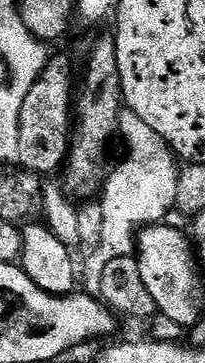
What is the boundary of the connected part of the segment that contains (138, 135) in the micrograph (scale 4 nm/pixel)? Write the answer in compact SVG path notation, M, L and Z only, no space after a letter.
M128 109L119 116L119 139L120 135L125 142L125 156L112 164L99 196L103 209L102 235L85 263L85 275L83 271L83 287L85 283L84 290L89 293L100 292L103 269L107 269L109 262L134 254L142 229L164 224L169 210L172 212L177 206L179 163L165 140L157 136L147 121Z

